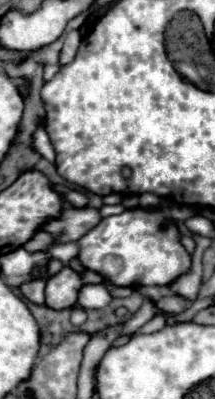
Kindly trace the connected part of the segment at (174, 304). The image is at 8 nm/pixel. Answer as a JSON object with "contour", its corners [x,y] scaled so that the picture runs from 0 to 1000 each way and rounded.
{"contour":[[[777,742],[777,747],[749,747],[730,767],[740,767],[740,777],[767,782],[767,787],[833,787],[833,782],[851,782],[860,772],[888,767],[888,752],[851,747],[851,742]]]}

